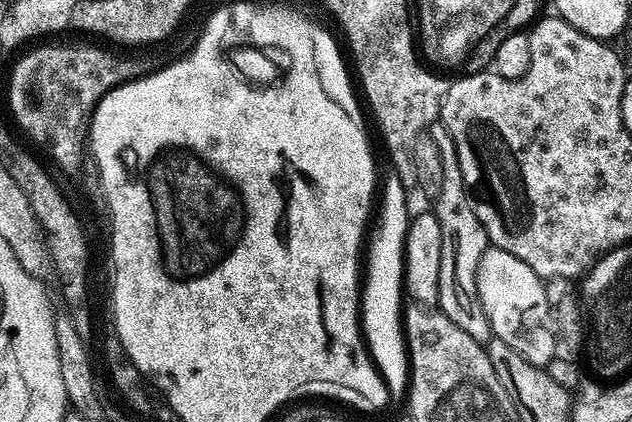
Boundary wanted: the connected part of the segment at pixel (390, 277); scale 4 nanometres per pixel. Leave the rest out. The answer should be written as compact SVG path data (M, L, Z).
M392 168L386 170L386 174L384 171L383 177L379 182L379 210L381 206L381 215L378 218L376 215L375 225L372 227L371 237L367 242L367 257L363 262L363 289L359 294L359 317L369 357L373 359L373 365L376 366L382 380L385 381L390 399L397 400L397 398L404 399L406 397L411 381L409 351L403 329L403 305L401 306L401 298L403 299L403 275L405 272L405 234L409 230L411 209L409 210L409 202L405 199L407 189L400 183L396 170Z

